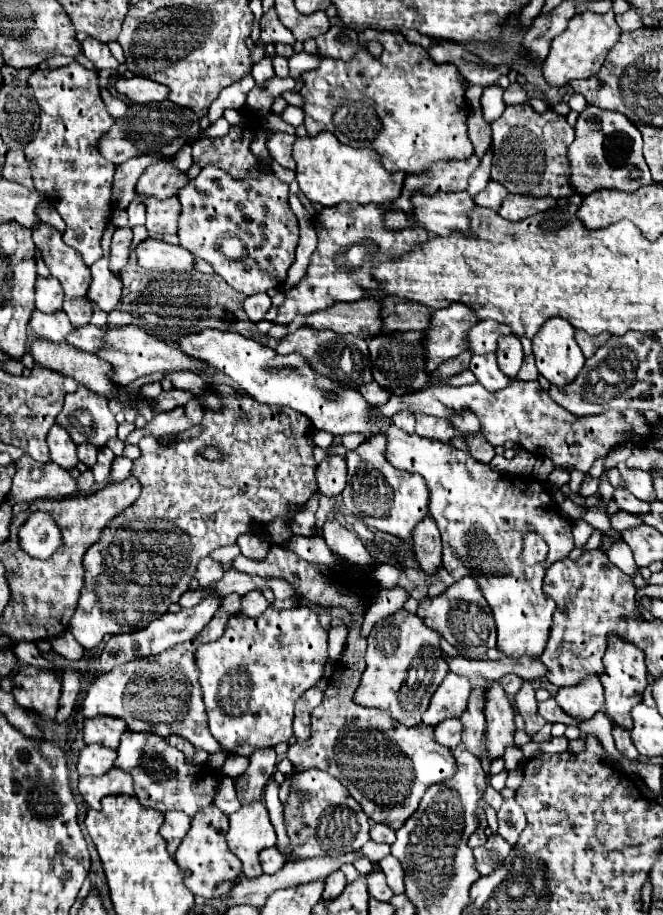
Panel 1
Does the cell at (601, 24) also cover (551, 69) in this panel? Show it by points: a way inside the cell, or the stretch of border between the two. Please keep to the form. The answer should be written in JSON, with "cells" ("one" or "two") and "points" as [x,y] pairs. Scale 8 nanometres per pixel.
{"cells":"one","points":[[587,28]]}

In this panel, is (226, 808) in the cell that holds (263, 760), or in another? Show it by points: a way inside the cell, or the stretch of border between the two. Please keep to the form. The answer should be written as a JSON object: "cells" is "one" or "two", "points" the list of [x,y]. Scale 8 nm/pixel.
{"cells":"two","points":[[233,779],[233,786],[235,786],[236,788],[236,795],[241,805]]}

